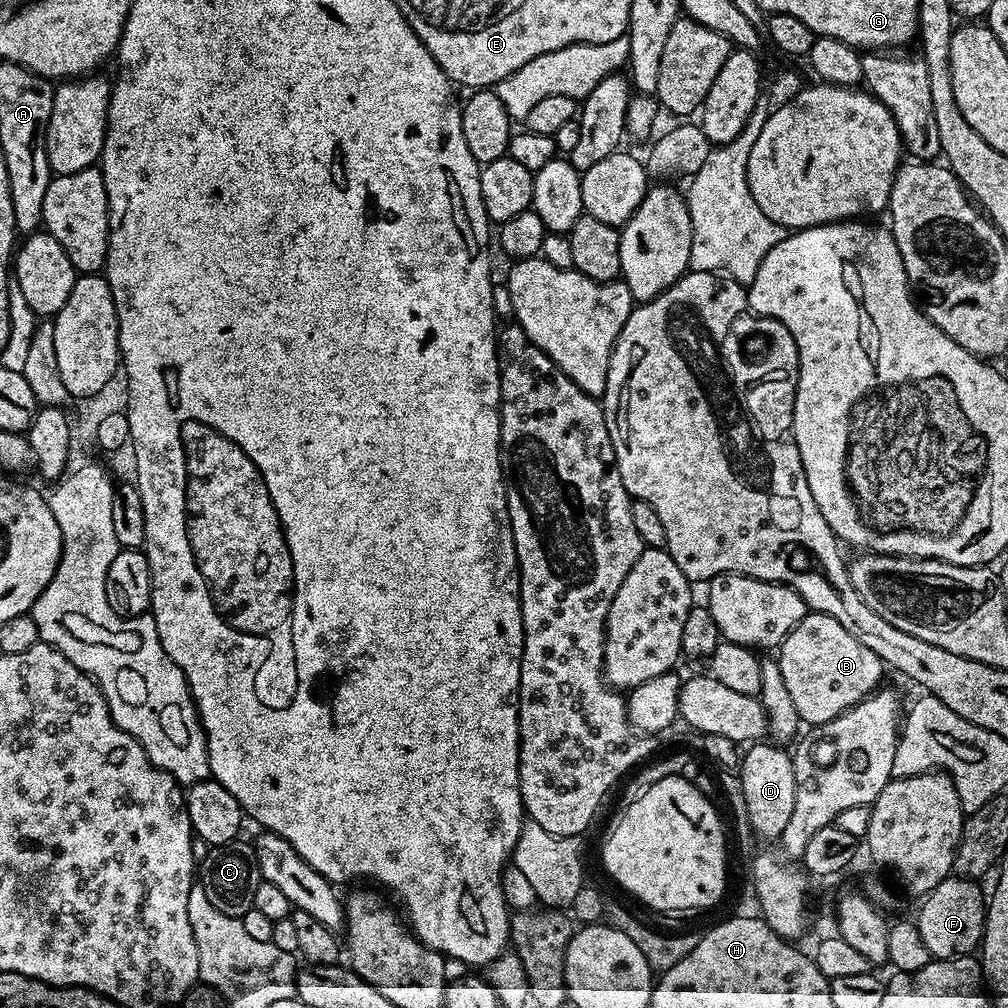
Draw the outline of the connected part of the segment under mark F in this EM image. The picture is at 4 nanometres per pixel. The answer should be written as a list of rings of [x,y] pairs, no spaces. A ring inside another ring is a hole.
[[[949,875],[934,890],[923,897],[920,917],[915,924],[926,944],[929,957],[938,960],[952,960],[956,956],[967,956],[981,947],[984,939],[984,918],[986,896],[980,893],[981,885],[974,880],[963,880],[961,876]]]

